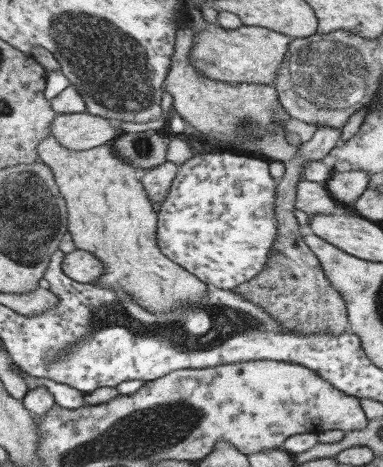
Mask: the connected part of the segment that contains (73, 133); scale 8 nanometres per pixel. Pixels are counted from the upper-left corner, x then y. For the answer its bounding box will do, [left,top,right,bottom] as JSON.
[49,111,122,151]

